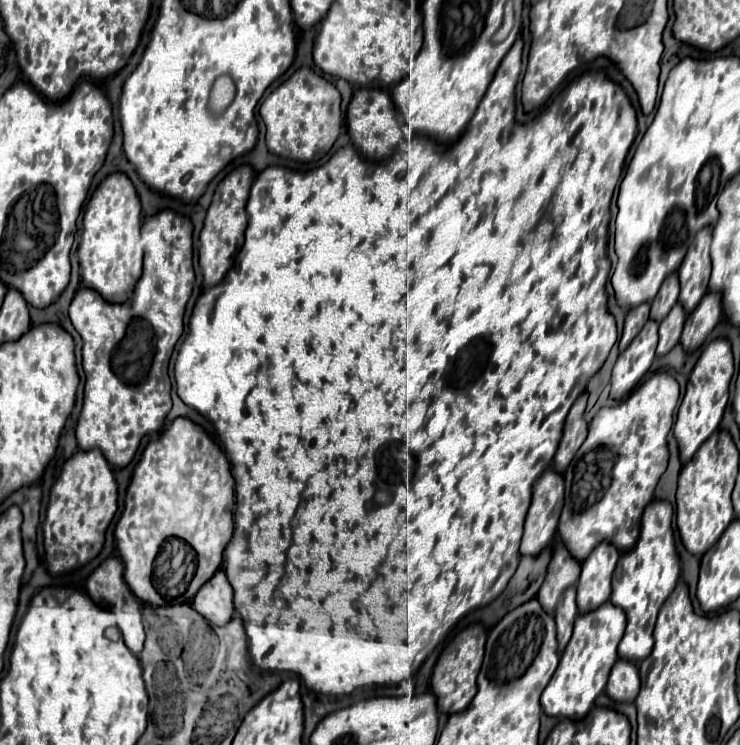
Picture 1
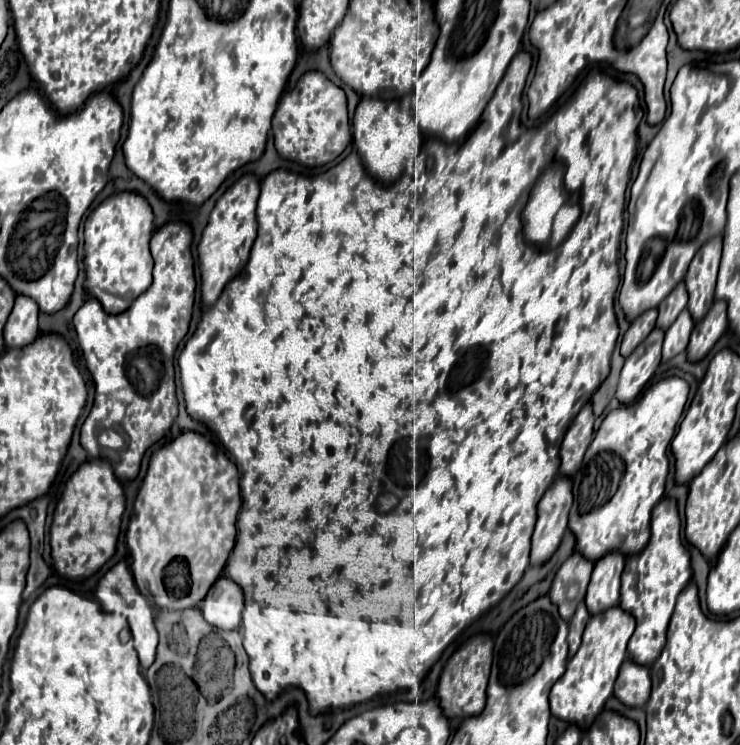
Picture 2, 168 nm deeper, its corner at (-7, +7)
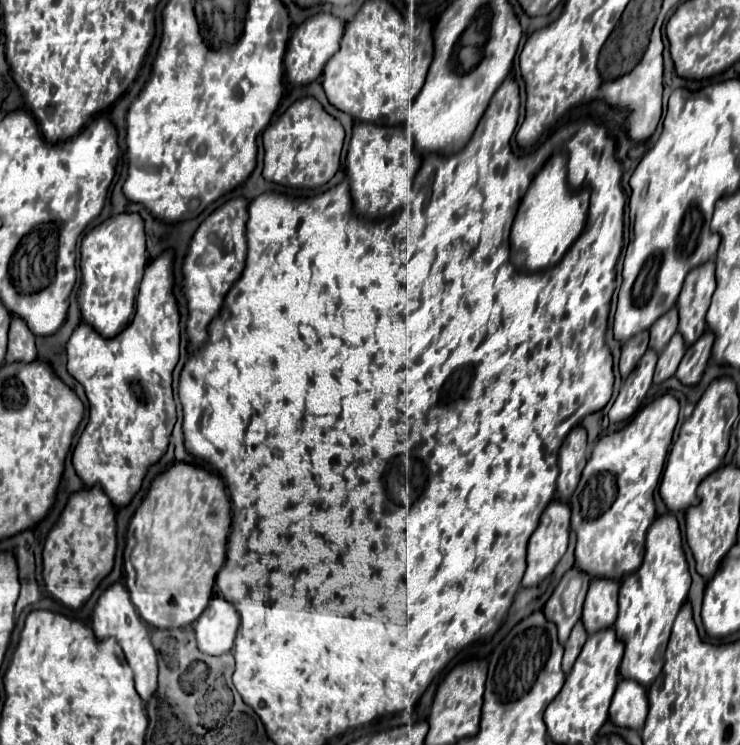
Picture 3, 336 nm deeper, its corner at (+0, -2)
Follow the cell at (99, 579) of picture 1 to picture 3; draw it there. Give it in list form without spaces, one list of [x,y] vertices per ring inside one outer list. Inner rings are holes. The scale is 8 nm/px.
[[[116,582],[112,584],[98,600],[94,614],[92,614],[92,630],[96,640],[106,640],[106,638],[116,638],[118,644],[124,650],[126,662],[130,664],[130,668],[134,670],[134,682],[136,682],[136,692],[140,694],[140,698],[144,702],[148,702],[156,690],[158,690],[158,664],[156,664],[156,650],[150,642],[150,628],[146,626],[146,622],[136,614],[136,608],[130,602],[130,594],[128,590]]]

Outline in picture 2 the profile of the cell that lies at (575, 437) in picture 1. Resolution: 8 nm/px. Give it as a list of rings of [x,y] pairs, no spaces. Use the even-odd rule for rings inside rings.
[[[587,403],[587,405],[583,405],[583,409],[575,417],[575,421],[571,423],[571,427],[565,433],[565,439],[561,443],[561,453],[559,453],[559,457],[561,457],[559,473],[561,475],[571,477],[579,469],[583,455],[585,455],[589,443],[593,441],[593,421],[595,421],[593,409],[591,409],[591,403]]]

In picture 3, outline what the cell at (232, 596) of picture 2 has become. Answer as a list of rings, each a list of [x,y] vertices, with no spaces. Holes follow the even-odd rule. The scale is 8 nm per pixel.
[[[214,596],[202,616],[192,624],[198,650],[210,656],[220,656],[232,650],[240,626],[240,616],[234,606],[220,596]]]

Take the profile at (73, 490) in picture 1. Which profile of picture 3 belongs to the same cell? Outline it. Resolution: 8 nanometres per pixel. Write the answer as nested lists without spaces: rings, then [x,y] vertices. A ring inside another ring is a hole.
[[[84,488],[70,496],[60,520],[44,544],[44,584],[64,606],[78,610],[112,572],[116,554],[116,508],[100,488]]]

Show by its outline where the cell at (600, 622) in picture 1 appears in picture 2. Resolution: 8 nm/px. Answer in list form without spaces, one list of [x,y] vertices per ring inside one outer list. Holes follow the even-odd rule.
[[[619,605],[593,615],[583,631],[583,641],[579,651],[567,663],[567,671],[551,689],[549,705],[551,713],[563,721],[575,723],[581,729],[589,729],[597,713],[603,709],[605,701],[613,693],[613,683],[617,679],[617,671],[627,657],[627,641],[635,631],[635,617],[621,609]]]

